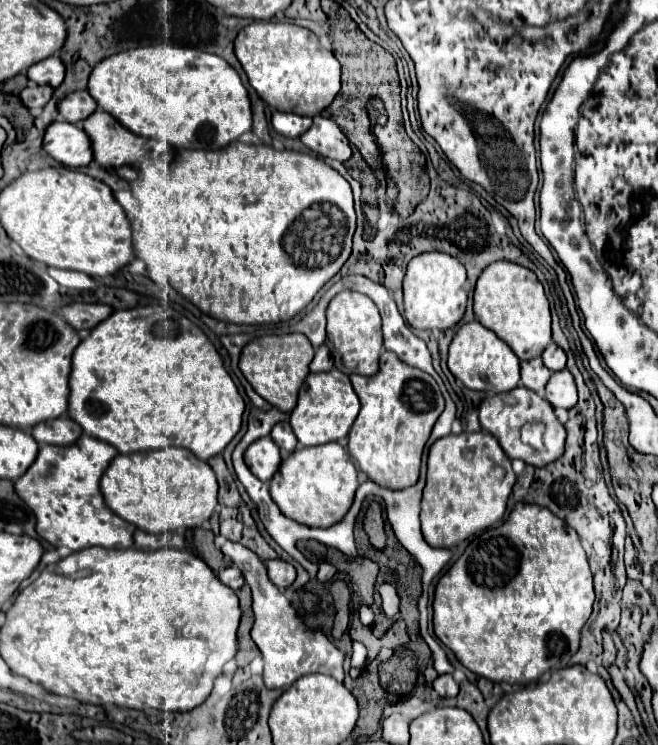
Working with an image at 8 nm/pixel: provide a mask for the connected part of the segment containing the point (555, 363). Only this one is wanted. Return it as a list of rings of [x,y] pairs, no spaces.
[[[550,343],[542,353],[542,361],[550,371],[560,371],[566,367],[566,353],[556,343]]]

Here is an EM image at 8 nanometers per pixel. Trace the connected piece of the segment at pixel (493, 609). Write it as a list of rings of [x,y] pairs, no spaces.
[[[516,503],[508,519],[476,535],[460,559],[440,577],[434,591],[434,633],[472,673],[490,681],[524,685],[558,665],[564,653],[574,655],[580,629],[594,603],[592,573],[578,533],[546,507]]]

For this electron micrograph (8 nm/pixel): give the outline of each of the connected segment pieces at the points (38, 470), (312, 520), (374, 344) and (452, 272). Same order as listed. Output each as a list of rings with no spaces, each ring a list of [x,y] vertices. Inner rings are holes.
[[[82,435],[76,443],[60,447],[60,445],[42,445],[38,451],[38,457],[30,469],[14,481],[14,489],[18,491],[18,497],[34,511],[36,515],[36,533],[46,539],[54,547],[68,547],[70,551],[82,551],[86,547],[106,547],[106,549],[128,549],[132,547],[132,533],[134,525],[128,521],[122,521],[116,513],[112,513],[100,493],[100,477],[110,465],[110,461],[118,455],[118,451],[94,437]]]
[[[338,443],[296,449],[280,463],[274,479],[270,481],[270,497],[280,511],[286,517],[310,527],[330,527],[338,523],[350,509],[356,489],[356,467]]]
[[[342,291],[330,301],[326,309],[326,319],[328,319],[328,327],[326,327],[328,341],[332,345],[332,351],[340,355],[346,373],[358,373],[367,377],[375,375],[378,369],[378,357],[384,349],[382,320],[372,299],[362,293]]]
[[[440,251],[420,253],[410,259],[404,277],[404,317],[414,329],[450,329],[466,311],[466,269],[464,265]]]

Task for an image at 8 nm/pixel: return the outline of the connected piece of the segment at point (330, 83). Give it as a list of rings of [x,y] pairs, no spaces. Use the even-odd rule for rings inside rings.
[[[256,21],[246,25],[234,41],[236,57],[248,75],[248,83],[262,101],[280,109],[314,117],[322,113],[340,91],[340,63],[332,51],[324,49],[318,37],[292,23]]]

